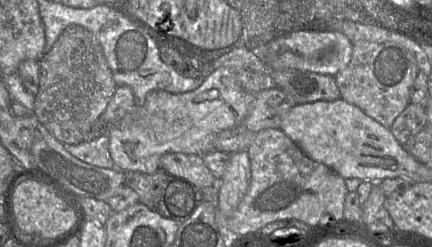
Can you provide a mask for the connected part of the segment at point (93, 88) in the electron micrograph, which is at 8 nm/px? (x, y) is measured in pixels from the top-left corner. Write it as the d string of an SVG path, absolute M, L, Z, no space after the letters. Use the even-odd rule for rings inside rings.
M68 25L52 48L42 55L39 66L39 89L34 96L33 114L62 144L83 142L118 86L97 37L83 26Z

